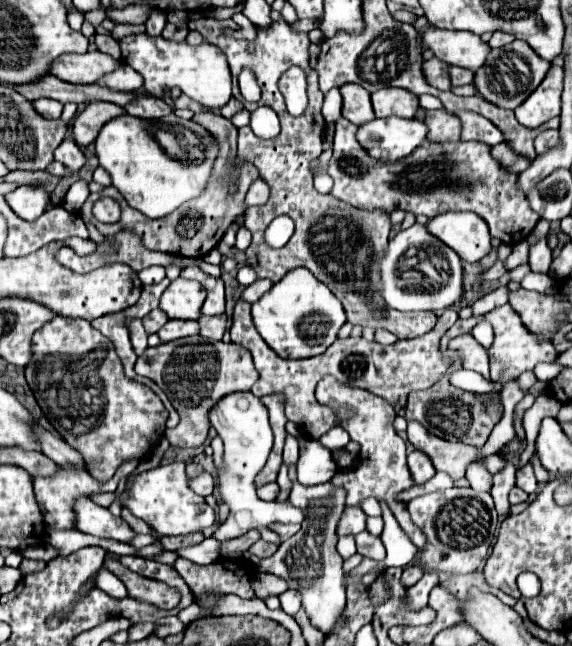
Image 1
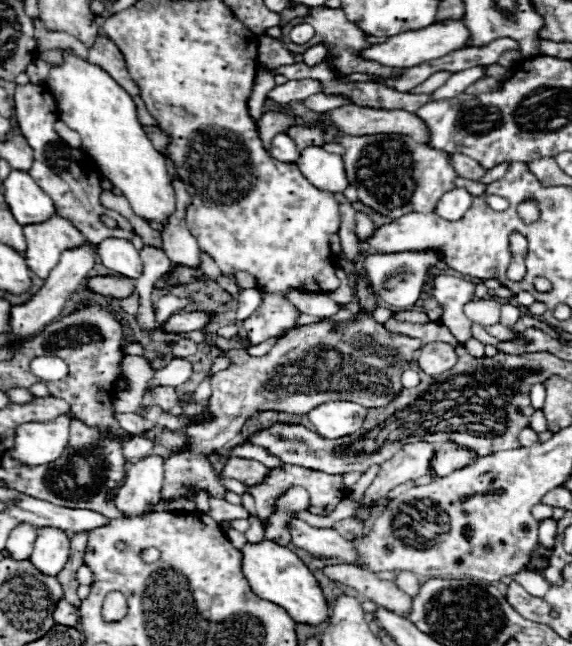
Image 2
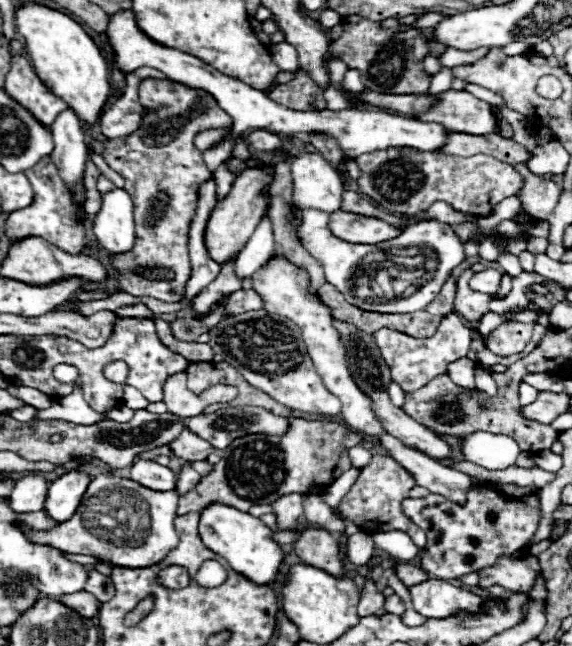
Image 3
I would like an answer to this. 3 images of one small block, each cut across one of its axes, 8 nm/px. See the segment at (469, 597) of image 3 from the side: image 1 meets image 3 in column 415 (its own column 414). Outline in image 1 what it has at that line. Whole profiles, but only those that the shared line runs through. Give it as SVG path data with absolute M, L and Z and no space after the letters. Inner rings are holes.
M426 572L414 586L408 588L408 608L410 610L422 610L428 604L428 594L430 590L438 586L438 574L436 572Z

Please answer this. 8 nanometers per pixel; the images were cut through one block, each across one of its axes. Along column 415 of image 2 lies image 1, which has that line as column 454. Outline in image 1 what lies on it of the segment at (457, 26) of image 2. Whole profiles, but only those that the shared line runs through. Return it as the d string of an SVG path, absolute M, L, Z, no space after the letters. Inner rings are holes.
M428 28L424 32L424 44L434 52L436 58L450 66L460 66L476 72L484 66L490 46L480 36L466 30L440 30Z

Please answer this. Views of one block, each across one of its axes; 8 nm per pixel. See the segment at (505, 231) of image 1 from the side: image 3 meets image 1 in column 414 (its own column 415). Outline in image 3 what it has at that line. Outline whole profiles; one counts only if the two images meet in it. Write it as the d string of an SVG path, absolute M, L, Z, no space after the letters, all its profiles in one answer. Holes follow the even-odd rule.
M388 148L388 150L362 154L362 156L356 158L356 162L362 170L362 176L358 178L360 192L370 196L372 200L376 200L390 214L414 216L422 210L428 210L428 206L432 202L442 200L442 202L448 202L458 212L470 212L474 216L488 216L500 200L514 196L522 188L522 178L512 166L498 162L496 158L484 156L484 154L460 158L460 156L446 156L446 154L440 154L440 152L418 152L418 150L412 150L412 148Z

